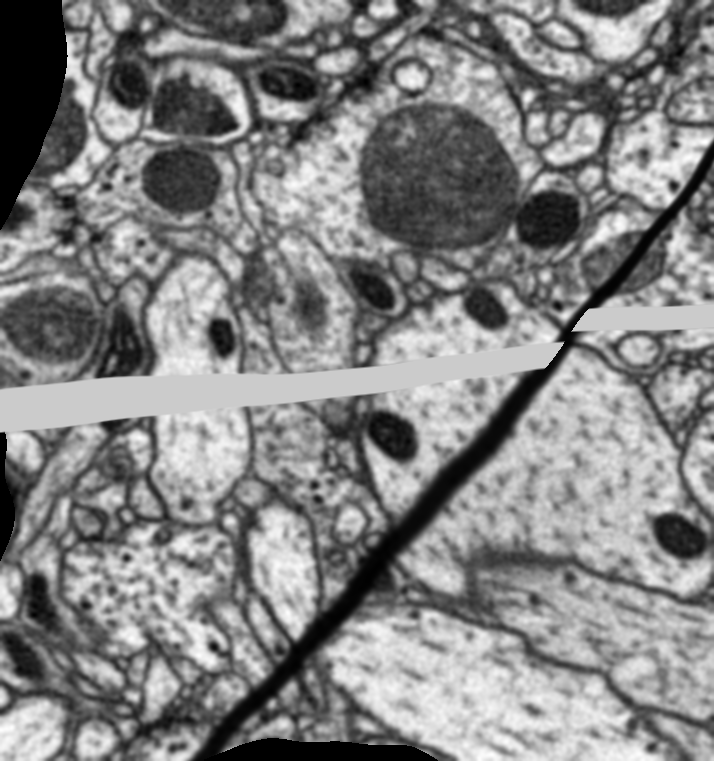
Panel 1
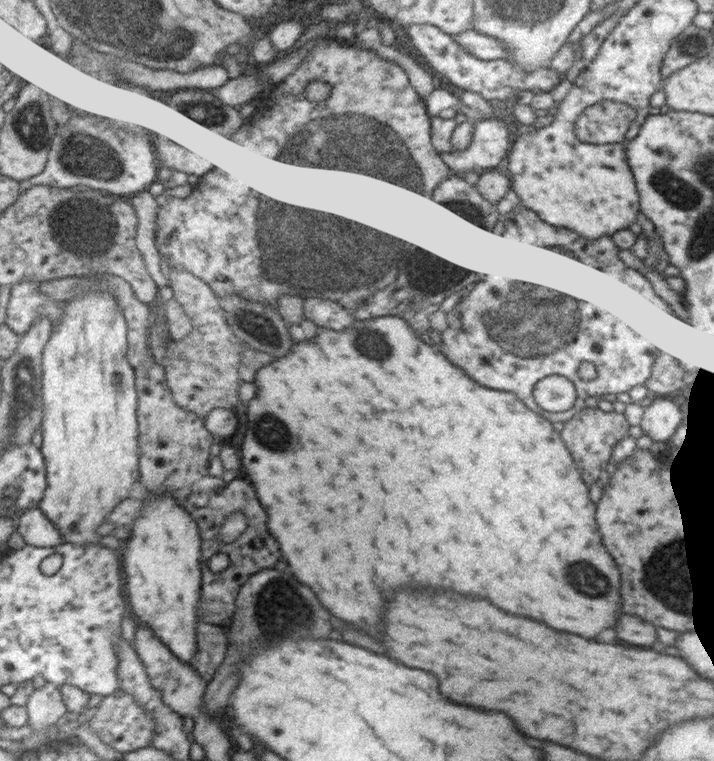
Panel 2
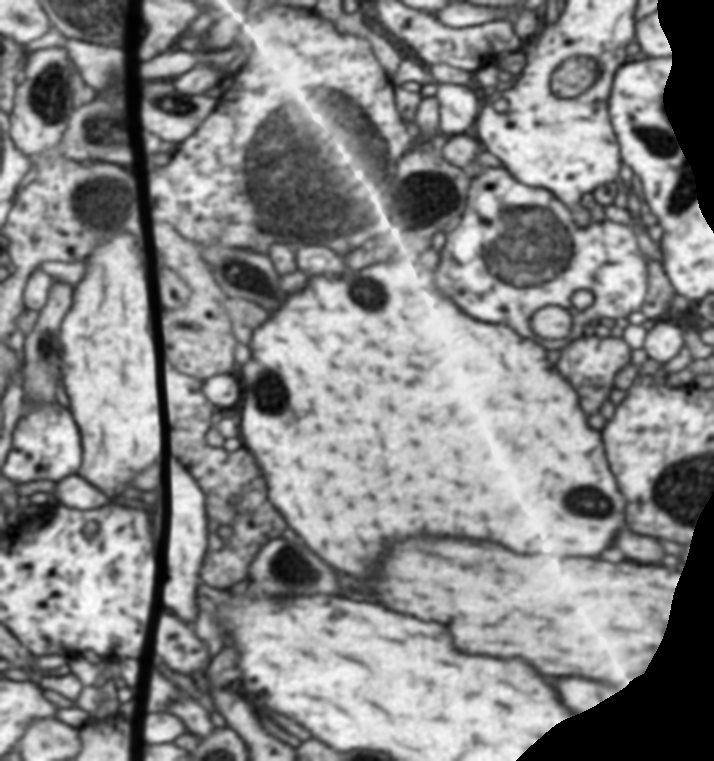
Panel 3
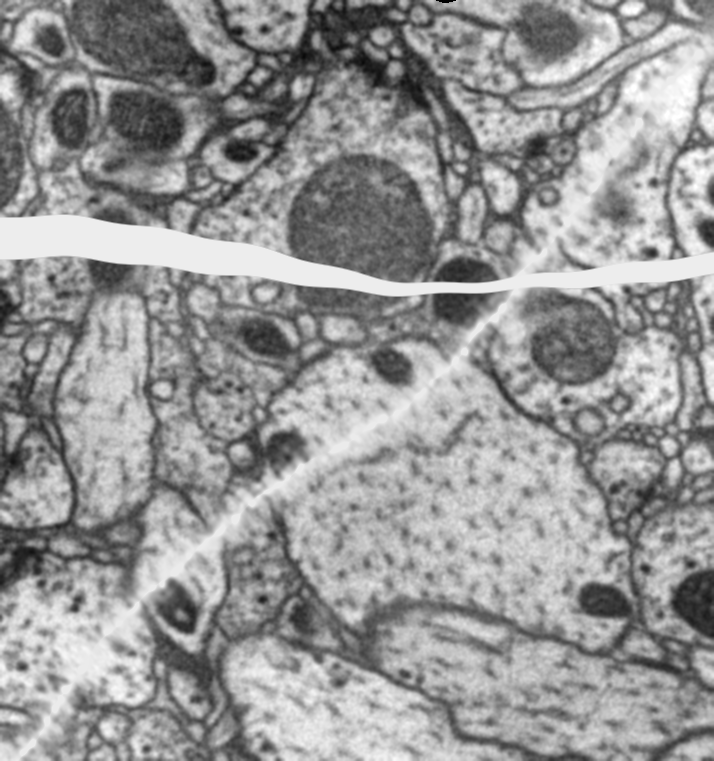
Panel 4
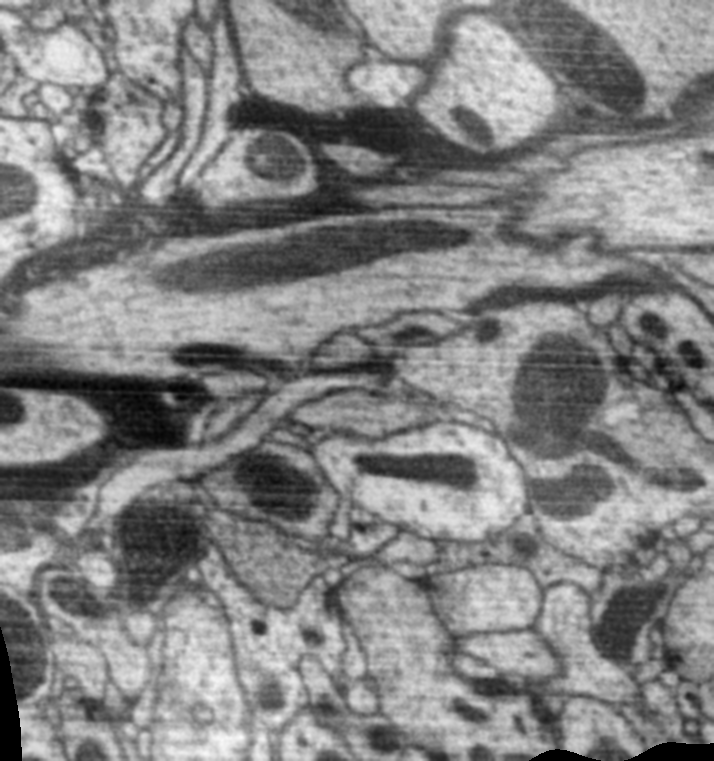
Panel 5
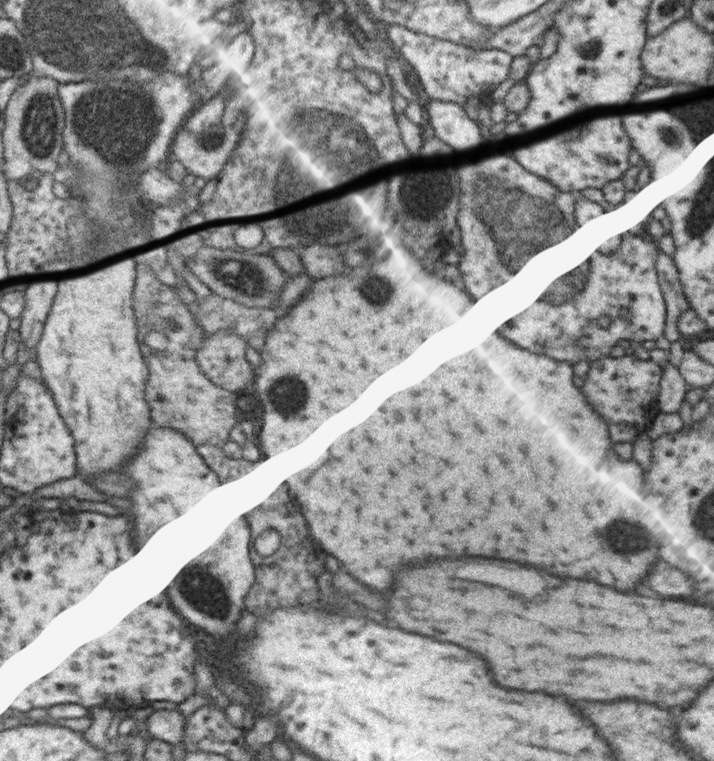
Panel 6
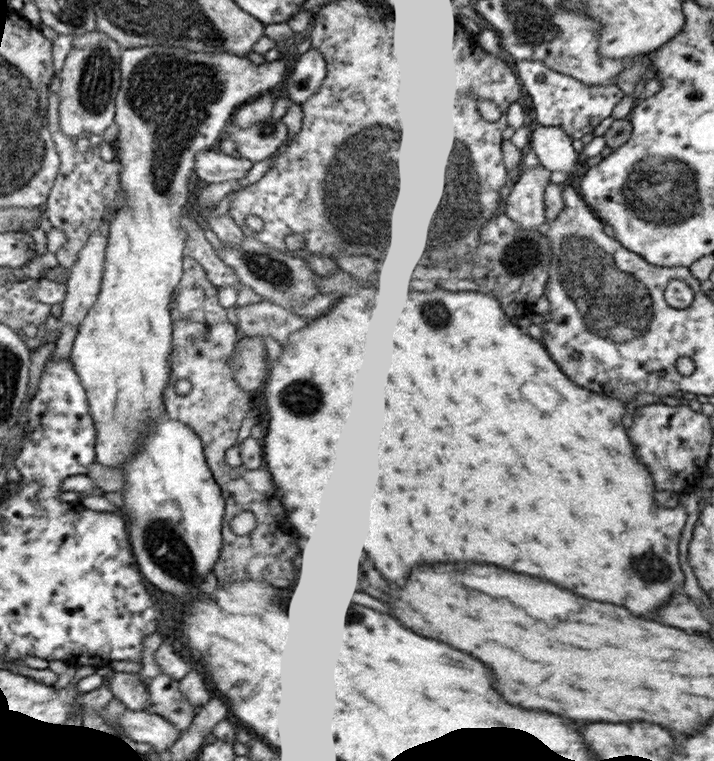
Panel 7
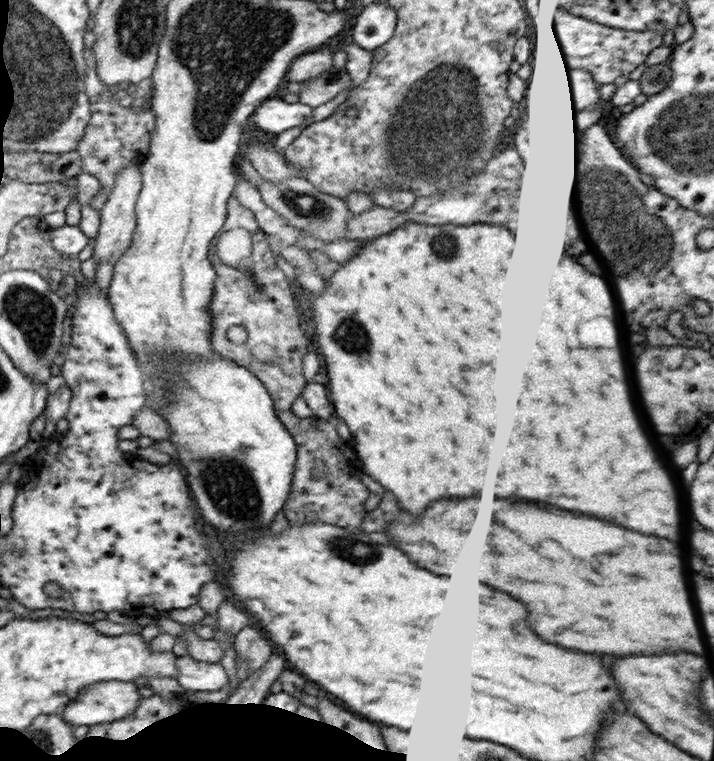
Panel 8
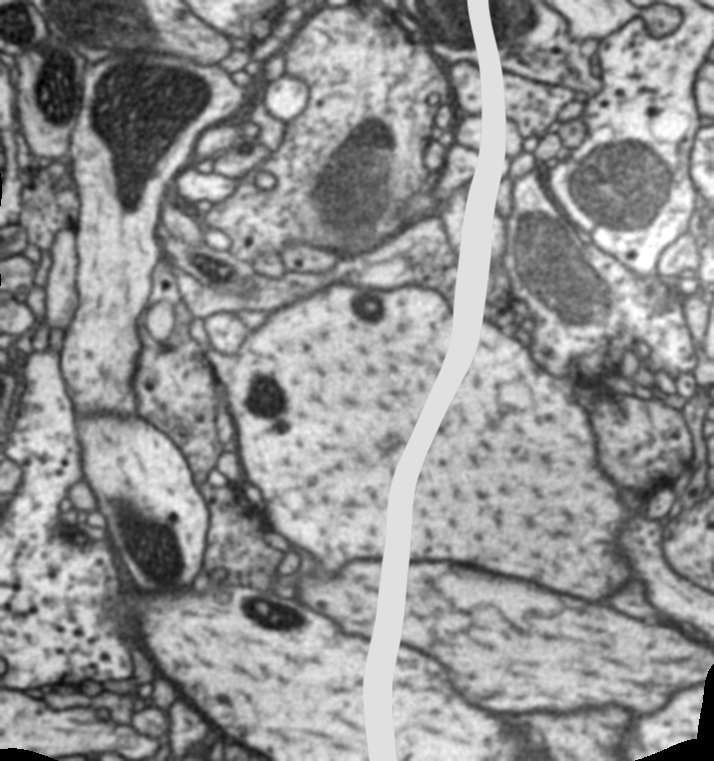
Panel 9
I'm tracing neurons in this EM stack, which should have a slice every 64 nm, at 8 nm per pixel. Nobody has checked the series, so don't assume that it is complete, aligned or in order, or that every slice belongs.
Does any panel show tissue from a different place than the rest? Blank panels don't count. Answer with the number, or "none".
5

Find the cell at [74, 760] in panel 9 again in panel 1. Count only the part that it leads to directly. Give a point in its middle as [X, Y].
[95, 740]

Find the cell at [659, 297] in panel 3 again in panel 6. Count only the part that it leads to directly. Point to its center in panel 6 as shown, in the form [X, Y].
[677, 304]

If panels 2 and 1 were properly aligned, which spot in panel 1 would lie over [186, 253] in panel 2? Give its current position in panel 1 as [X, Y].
[289, 204]

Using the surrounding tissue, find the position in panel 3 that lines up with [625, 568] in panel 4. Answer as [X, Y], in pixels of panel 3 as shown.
[599, 465]

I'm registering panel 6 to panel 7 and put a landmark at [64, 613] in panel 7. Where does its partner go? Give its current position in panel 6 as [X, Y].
[97, 659]

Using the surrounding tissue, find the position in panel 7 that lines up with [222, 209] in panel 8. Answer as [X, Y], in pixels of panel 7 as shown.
[178, 263]

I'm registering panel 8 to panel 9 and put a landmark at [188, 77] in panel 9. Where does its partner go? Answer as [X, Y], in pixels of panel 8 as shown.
[278, 8]

